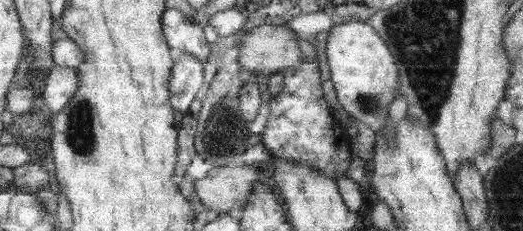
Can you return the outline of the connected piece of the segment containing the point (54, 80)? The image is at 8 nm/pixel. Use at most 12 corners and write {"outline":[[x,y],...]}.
{"outline":[[55,65],[46,105],[63,112],[81,90],[79,69]]}

